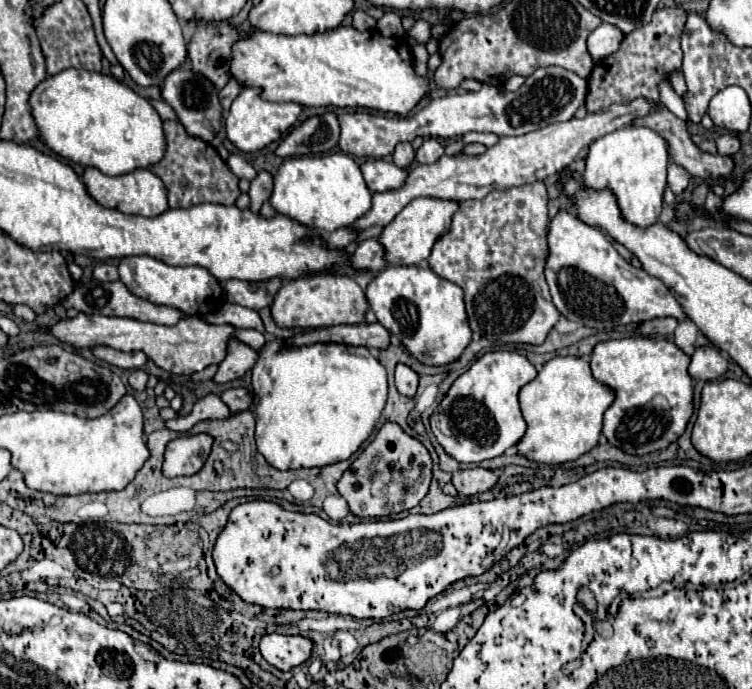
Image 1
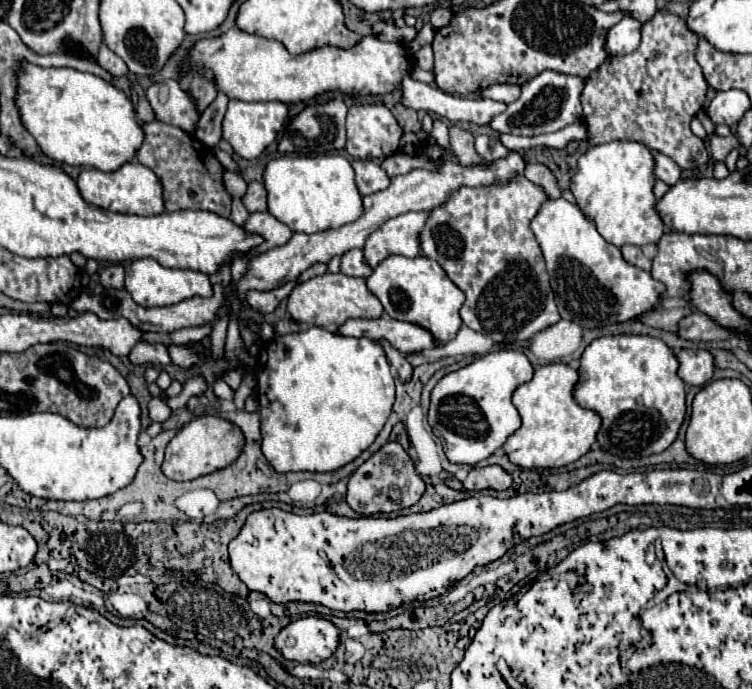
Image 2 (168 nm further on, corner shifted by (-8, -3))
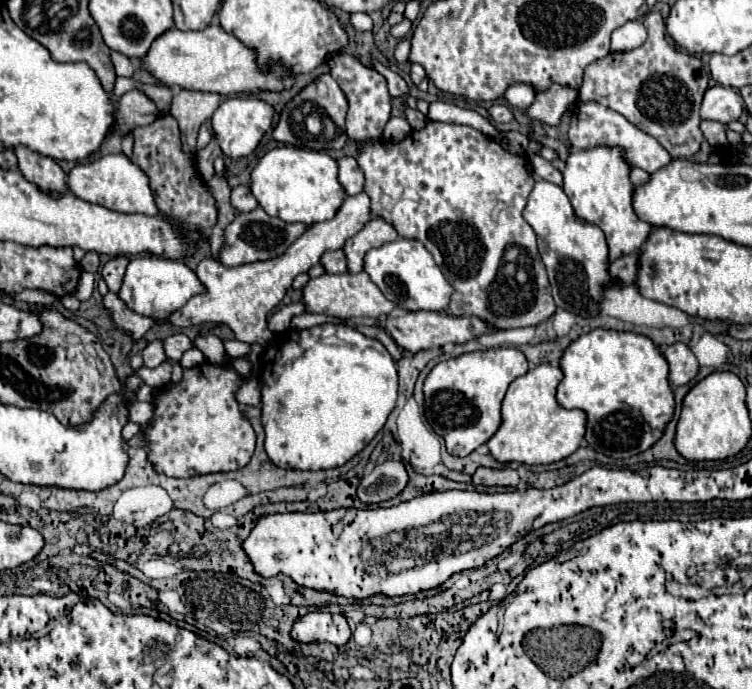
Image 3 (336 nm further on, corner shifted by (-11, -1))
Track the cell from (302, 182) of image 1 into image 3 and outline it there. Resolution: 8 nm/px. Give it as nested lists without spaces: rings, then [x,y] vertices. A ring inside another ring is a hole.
[[[287,144],[271,148],[257,162],[251,172],[251,194],[269,216],[303,224],[331,220],[345,200],[345,192],[337,180],[337,162],[331,156]]]

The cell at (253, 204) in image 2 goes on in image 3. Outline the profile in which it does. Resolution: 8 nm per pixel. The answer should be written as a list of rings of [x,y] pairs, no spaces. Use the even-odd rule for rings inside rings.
[[[237,186],[237,188],[231,190],[231,206],[237,212],[251,212],[259,204],[257,204],[257,200],[253,198],[253,194],[251,194],[251,190],[247,186]]]

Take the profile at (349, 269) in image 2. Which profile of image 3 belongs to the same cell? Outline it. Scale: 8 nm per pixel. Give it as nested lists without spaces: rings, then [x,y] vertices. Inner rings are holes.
[[[329,250],[327,254],[323,254],[323,258],[319,260],[319,264],[325,268],[327,274],[341,274],[347,272],[347,262],[345,262],[345,254],[343,250]]]

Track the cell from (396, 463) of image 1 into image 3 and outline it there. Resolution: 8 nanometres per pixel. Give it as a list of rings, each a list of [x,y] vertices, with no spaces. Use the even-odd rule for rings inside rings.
[[[385,460],[383,464],[377,464],[369,476],[361,478],[357,496],[363,504],[377,504],[397,496],[407,480],[405,466],[399,460]]]

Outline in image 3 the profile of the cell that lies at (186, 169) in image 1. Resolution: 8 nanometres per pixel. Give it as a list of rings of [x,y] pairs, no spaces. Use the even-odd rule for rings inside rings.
[[[163,116],[147,126],[135,128],[133,140],[135,140],[135,144],[133,144],[131,162],[137,164],[149,176],[149,186],[151,186],[155,206],[159,208],[159,212],[187,228],[211,230],[217,222],[215,200],[209,194],[203,180],[199,178],[193,156],[189,156],[181,150],[179,128],[177,128],[175,118]]]

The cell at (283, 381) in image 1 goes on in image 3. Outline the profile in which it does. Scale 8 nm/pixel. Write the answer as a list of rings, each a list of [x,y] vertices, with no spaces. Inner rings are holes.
[[[321,324],[309,330],[289,328],[277,336],[263,356],[263,428],[265,452],[279,468],[337,468],[359,454],[383,428],[398,397],[398,372],[385,346],[343,324]]]

